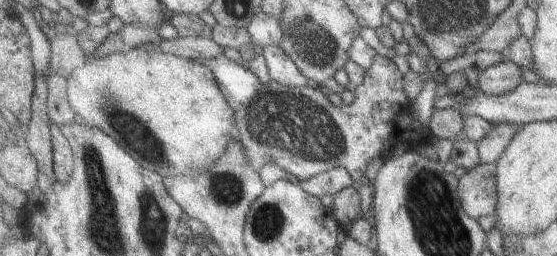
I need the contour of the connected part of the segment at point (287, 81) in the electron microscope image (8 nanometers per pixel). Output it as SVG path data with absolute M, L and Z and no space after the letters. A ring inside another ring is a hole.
M279 45L266 46L262 53L267 59L269 76L272 80L285 86L302 87L308 85L308 78Z

